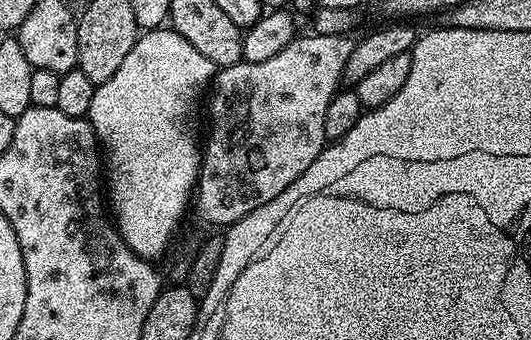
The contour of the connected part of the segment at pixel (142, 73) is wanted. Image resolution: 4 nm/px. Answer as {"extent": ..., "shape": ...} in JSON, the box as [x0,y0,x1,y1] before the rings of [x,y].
{"extent":[87,28,214,219],"shape":[[[158,28],[142,33],[138,37],[135,48],[131,48],[131,52],[127,52],[127,60],[123,60],[119,72],[115,72],[115,76],[111,76],[111,80],[107,80],[94,89],[87,117],[93,125],[93,131],[96,132],[97,141],[103,151],[103,162],[107,167],[107,202],[111,207],[114,219],[118,218],[120,214],[187,214],[195,198],[197,177],[201,175],[203,161],[203,146],[199,138],[197,142],[197,105],[201,102],[201,93],[204,90],[206,93],[210,89],[214,78],[214,64],[211,60],[207,60],[207,56],[203,56],[203,52],[199,52],[188,40],[183,40],[183,36],[179,36],[179,32],[175,32],[172,28]]]}

